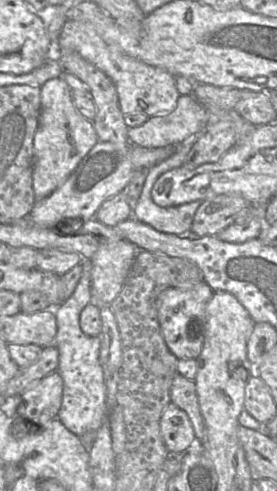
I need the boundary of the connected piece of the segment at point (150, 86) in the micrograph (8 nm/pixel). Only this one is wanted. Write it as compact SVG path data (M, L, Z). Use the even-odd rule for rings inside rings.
M68 19L59 33L57 43L60 51L76 51L113 81L117 90L119 107L124 115L142 113L151 117L175 109L180 96L175 77L165 69L146 64L126 54L117 45L107 44L91 23Z

